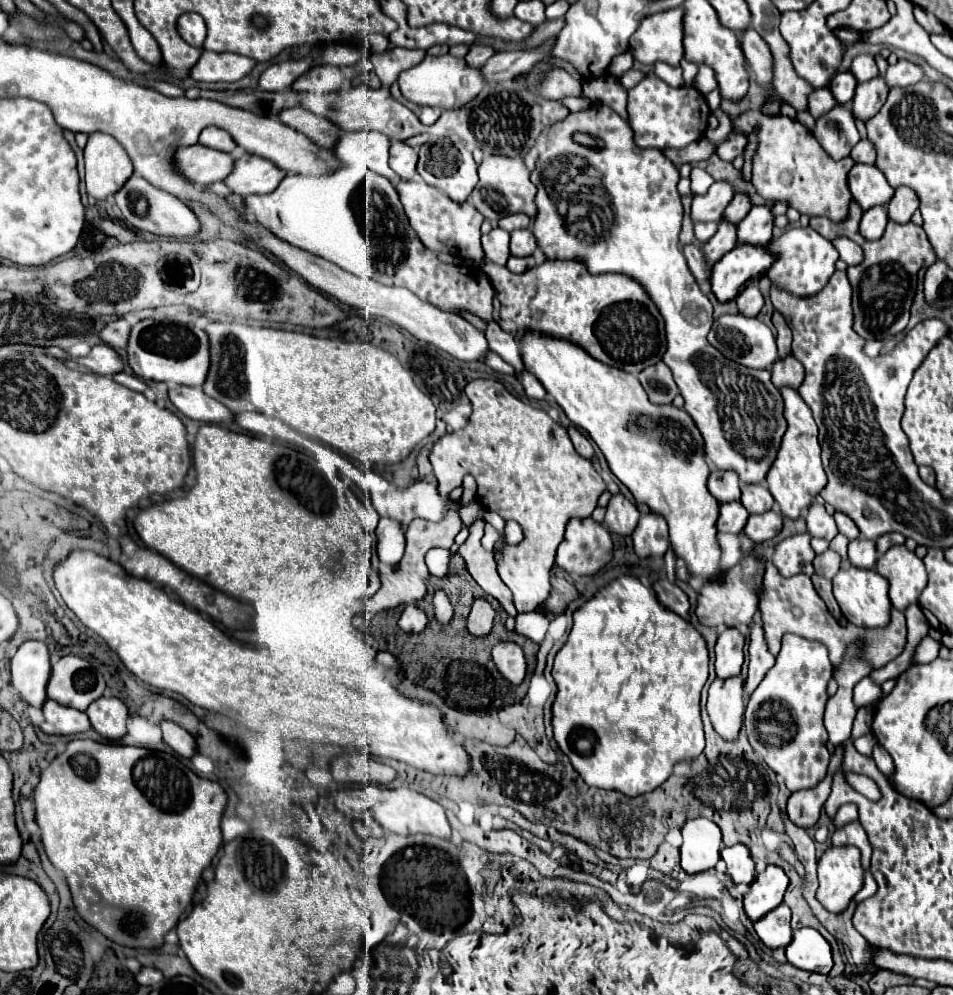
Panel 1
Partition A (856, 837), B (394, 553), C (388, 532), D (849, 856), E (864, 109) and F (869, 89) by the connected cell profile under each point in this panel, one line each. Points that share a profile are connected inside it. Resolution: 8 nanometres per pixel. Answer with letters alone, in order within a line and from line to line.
A
B C
D
E F

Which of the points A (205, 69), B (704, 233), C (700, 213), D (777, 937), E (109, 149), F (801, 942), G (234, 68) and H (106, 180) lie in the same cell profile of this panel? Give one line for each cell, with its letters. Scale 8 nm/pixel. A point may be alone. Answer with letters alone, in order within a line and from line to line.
A G
B
C
D
E H
F

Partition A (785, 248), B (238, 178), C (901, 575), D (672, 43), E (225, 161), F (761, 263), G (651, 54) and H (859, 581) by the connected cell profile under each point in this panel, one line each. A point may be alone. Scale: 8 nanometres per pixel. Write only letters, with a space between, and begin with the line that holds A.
A
B
C
D G
E
F
H

